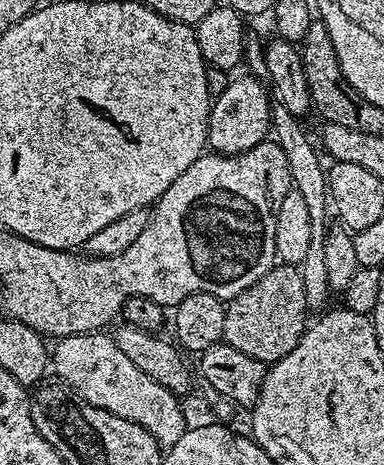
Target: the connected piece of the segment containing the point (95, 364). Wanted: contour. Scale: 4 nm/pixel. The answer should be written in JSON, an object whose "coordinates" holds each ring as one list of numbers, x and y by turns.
{"coordinates":[[109,333,73,334,57,339,52,346,52,370,58,373,55,374,57,381,72,387,88,404,112,412,112,416,132,420,132,424,140,424,140,428,148,428,163,448,176,444,188,429,186,414,178,403,181,402,179,395,140,372,140,368,120,352]]}

